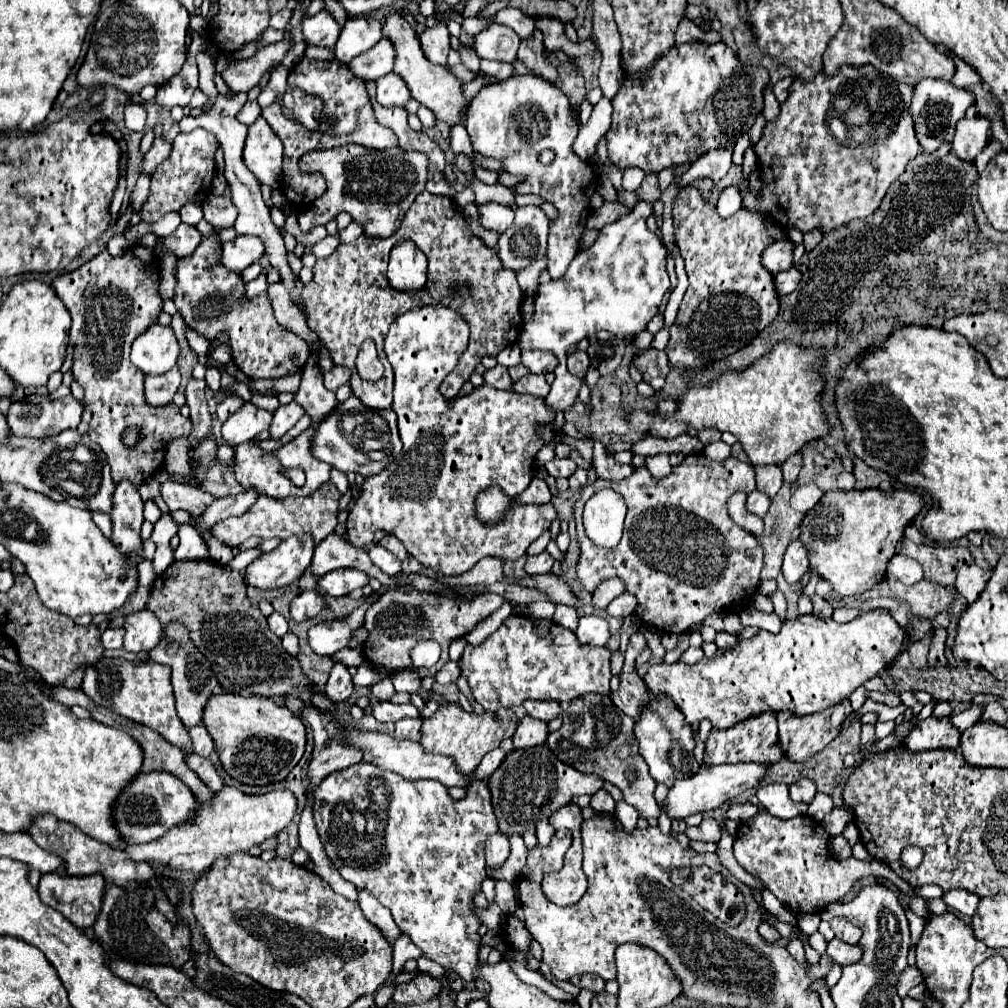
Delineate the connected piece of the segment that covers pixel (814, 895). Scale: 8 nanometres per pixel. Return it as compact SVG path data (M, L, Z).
M761 810L755 818L747 820L745 828L747 830L743 834L737 834L733 844L737 862L749 874L761 878L767 890L777 896L777 900L781 900L791 910L797 910L799 914L823 912L831 902L839 902L857 880L871 874L883 876L902 892L914 895L910 898L910 910L917 916L924 918L930 913L925 900L914 894L915 888L901 880L883 862L863 862L853 856L847 860L835 860L833 856L829 856L829 834L817 820L807 814L791 820L781 820L767 814L767 810Z

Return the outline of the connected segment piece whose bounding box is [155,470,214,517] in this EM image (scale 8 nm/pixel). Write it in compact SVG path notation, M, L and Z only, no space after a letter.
M165 470L155 474L155 480L161 480L161 496L167 502L171 512L173 510L187 510L192 517L198 517L214 501L214 497L201 488L193 490L191 486L175 484L173 480L169 480L169 474Z

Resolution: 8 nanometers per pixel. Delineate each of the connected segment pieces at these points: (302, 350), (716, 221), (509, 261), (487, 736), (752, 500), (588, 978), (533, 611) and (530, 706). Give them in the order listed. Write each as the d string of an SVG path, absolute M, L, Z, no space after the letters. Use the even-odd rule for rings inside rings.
M215 230L201 238L195 254L179 258L175 278L173 302L185 324L203 338L211 338L211 344L227 344L235 366L245 376L283 378L303 368L309 358L307 344L277 324L267 293L247 298L241 274L231 272L221 264L221 242ZM249 310L257 310L257 316L247 316ZM221 334L227 334L229 338L221 340Z
M687 186L677 194L671 214L675 228L675 244L679 246L679 254L685 262L689 288L679 306L677 320L669 328L671 338L665 352L671 366L681 370L701 370L709 362L725 358L747 346L765 326L775 320L779 312L779 294L773 284L773 274L761 264L763 250L775 240L769 236L763 224L763 216L749 210L739 210L729 218L721 218L715 210L715 204L707 202L695 186Z
M539 206L517 208L513 224L499 236L497 244L497 254L503 266L517 272L533 260L545 256L547 236L549 218Z
M445 704L445 706L439 706L439 710L431 718L423 720L423 738L419 744L427 752L455 758L455 764L461 770L473 772L479 766L479 762L483 760L483 756L499 746L499 742L505 738L507 730L509 730L509 738L515 734L517 724L519 724L519 720L517 720L515 712L507 710L507 708L499 708L497 712L475 714L475 712L463 710L459 704Z
M753 490L751 494L749 494L749 498L747 498L747 508L753 512L753 514L757 514L757 516L763 516L765 512L767 512L767 506L771 504L771 500L767 498L767 494L765 492L761 492L761 490Z
M595 974L575 976L575 978L571 978L569 982L575 984L575 986L579 986L579 988L587 988L587 990L591 990L591 992L595 992L595 994L599 994L599 992L605 990L605 980L599 978L599 976L595 976Z
M549 601L533 602L527 605L530 618L540 619L552 619L554 604Z
M527 700L523 706L529 716L543 720L543 722L549 722L555 716L559 716L559 710L561 710L559 702L531 702L531 700Z

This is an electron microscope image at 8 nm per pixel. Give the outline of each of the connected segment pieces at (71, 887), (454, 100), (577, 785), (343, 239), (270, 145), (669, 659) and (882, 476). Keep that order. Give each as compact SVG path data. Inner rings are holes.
M49 872L41 876L37 890L45 904L67 916L75 926L91 928L101 910L105 878L99 874L71 878ZM85 906L89 906L89 910L85 910Z
M391 12L387 16L387 20L383 24L383 36L391 38L391 42L395 42L397 58L395 58L393 72L399 74L407 82L407 88L411 90L411 96L419 104L423 104L429 110L433 110L435 118L443 120L451 128L461 124L465 120L467 108L469 108L469 100L463 96L463 90L461 90L461 86L463 86L461 80L457 76L453 76L447 66L435 66L433 62L427 62L427 58L423 58L419 38L417 38L415 30L409 26L409 22L401 14Z
M537 746L533 750L515 750L507 754L503 764L491 776L491 794L493 808L499 820L499 830L511 834L525 834L527 828L533 828L541 818L551 816L561 806L569 804L579 794L595 794L603 788L603 780L595 774L583 774L575 768L559 762L547 746Z
M352 221L347 226L347 228L338 232L339 242L340 244L354 242L362 234L363 234L362 227L355 221Z
M261 116L249 126L243 160L261 184L271 186L273 190L281 186L283 144Z
M683 633L682 636L685 636L681 637L681 641L684 642L680 642L676 649L671 651L666 651L665 656L663 658L664 662L668 664L677 662L681 657L682 653L690 646L689 635L687 633Z
M855 460L853 462L855 468L853 468L853 474L857 478L855 482L855 490L865 490L865 488L877 488L883 480L889 480L889 474L885 474L883 470L879 468L871 468L867 466L863 460Z

